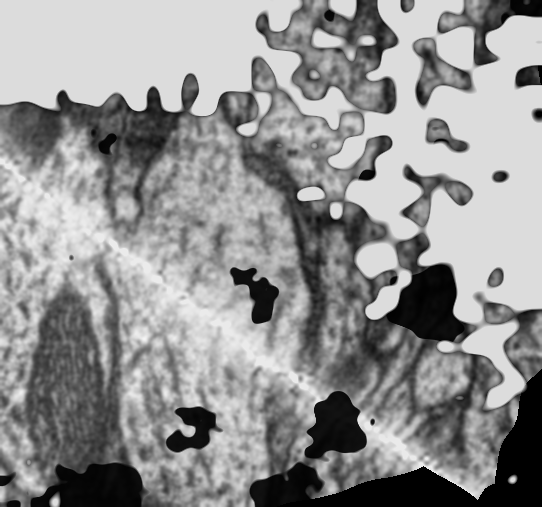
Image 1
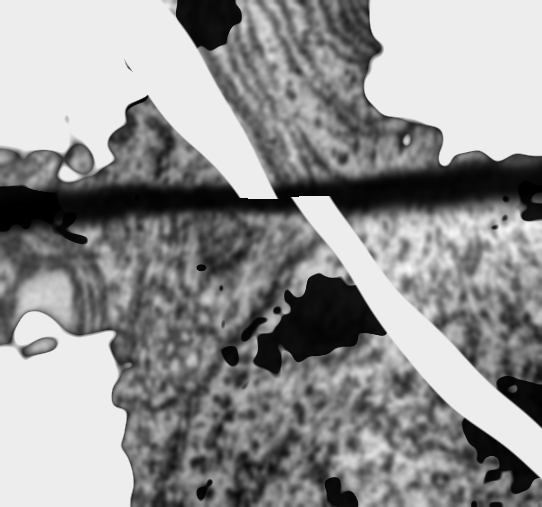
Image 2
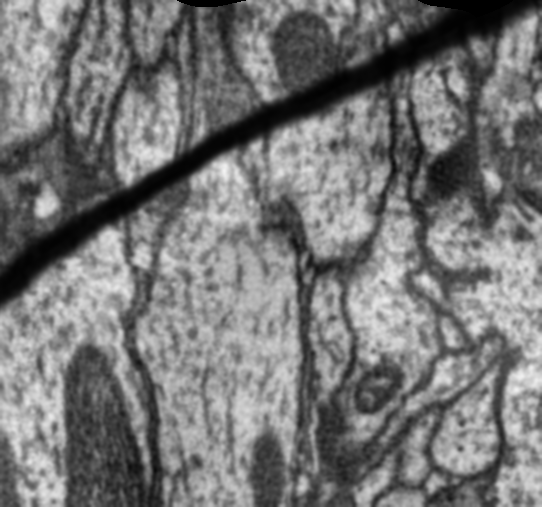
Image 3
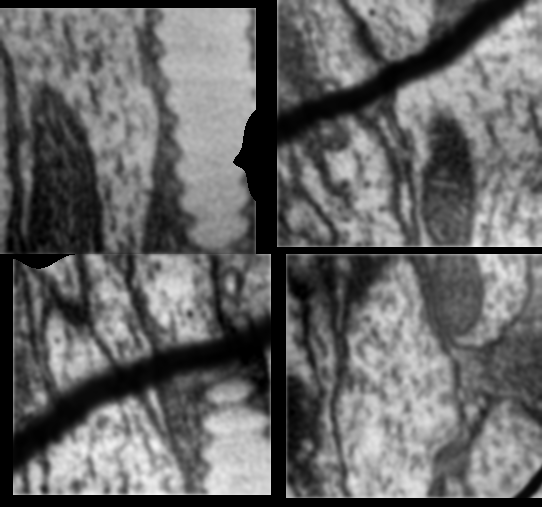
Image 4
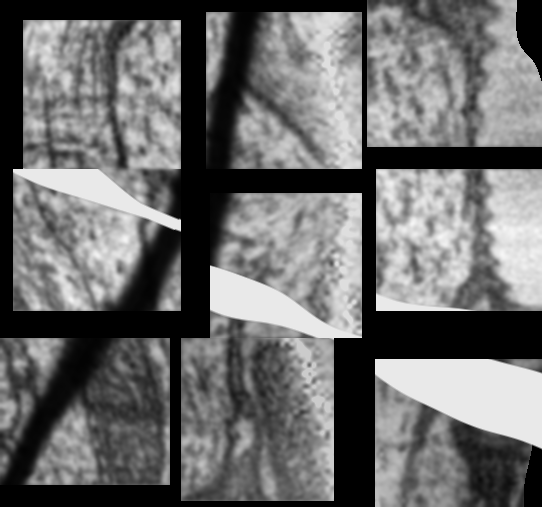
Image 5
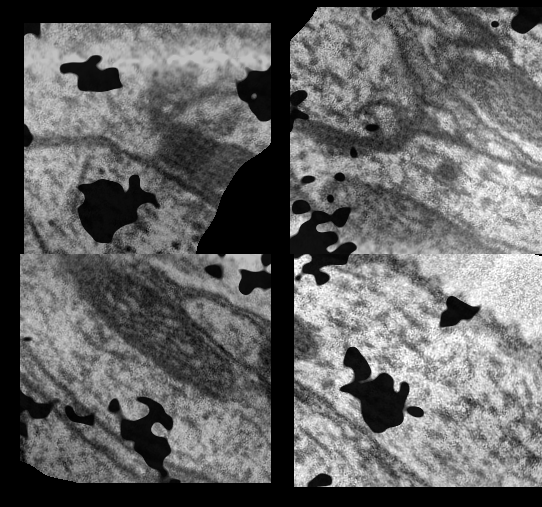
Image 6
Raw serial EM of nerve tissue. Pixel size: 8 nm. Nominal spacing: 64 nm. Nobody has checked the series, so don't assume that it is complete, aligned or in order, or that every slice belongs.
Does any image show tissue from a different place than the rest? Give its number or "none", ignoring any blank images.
2

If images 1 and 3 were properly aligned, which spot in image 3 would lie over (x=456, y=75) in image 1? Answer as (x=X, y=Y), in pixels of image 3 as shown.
(x=453, y=141)

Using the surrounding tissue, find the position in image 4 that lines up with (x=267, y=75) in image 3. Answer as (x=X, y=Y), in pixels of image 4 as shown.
(x=487, y=319)

